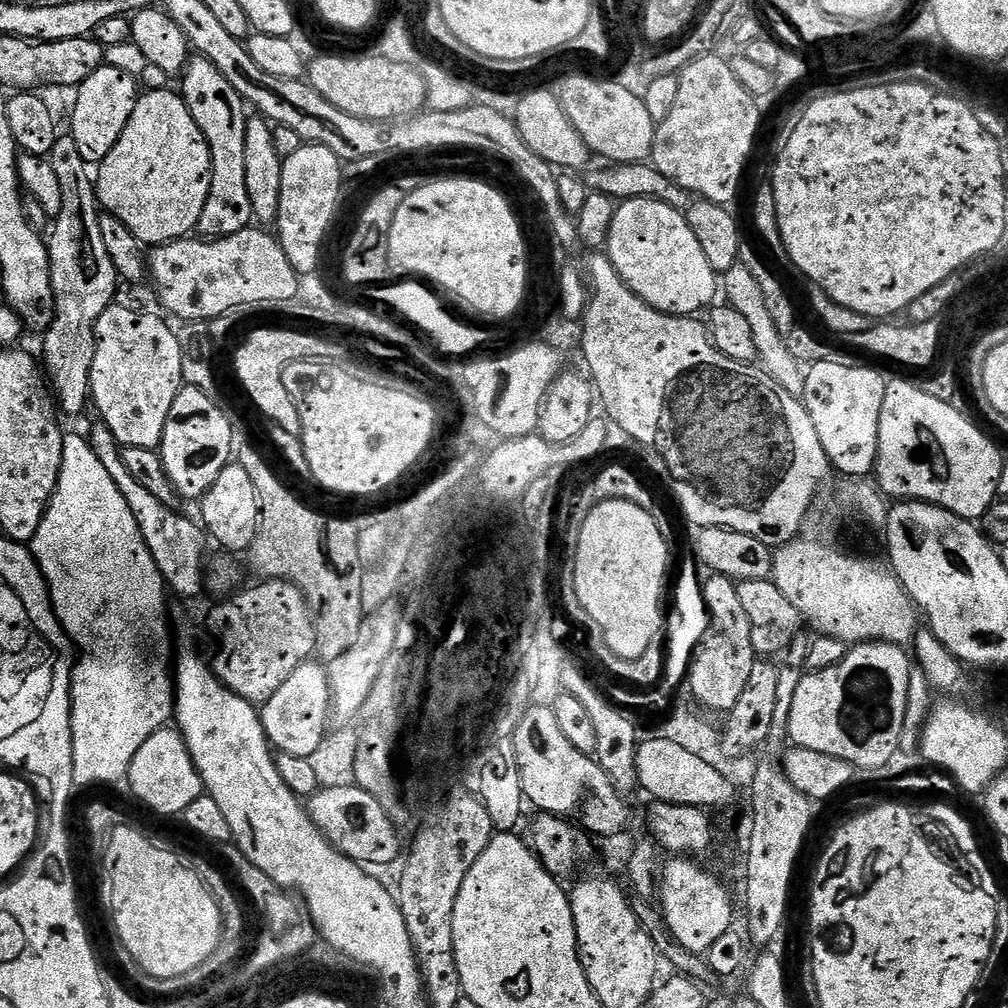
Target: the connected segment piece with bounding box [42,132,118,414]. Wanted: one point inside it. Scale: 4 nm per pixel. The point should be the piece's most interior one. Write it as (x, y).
(83, 278)

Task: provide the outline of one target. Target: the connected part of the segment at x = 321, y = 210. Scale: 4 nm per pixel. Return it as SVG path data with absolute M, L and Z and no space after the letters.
M307 142L301 143L296 153L282 161L282 194L274 228L286 258L298 274L315 273L319 269L320 247L340 204L341 165L340 157L332 150Z

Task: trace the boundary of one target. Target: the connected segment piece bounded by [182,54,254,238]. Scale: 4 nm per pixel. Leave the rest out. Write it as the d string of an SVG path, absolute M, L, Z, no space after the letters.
M193 55L182 73L182 79L184 104L202 130L212 155L210 194L200 215L199 235L204 238L219 238L238 234L254 220L246 188L246 126L250 117L249 109L238 90L234 90L222 71L216 69L205 56Z

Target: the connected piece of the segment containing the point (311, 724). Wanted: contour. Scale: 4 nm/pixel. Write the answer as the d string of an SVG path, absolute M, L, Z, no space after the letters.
M306 662L278 686L276 693L271 696L259 709L260 721L268 742L277 753L285 752L285 757L309 757L329 733L329 713L333 711L328 669L323 663Z

